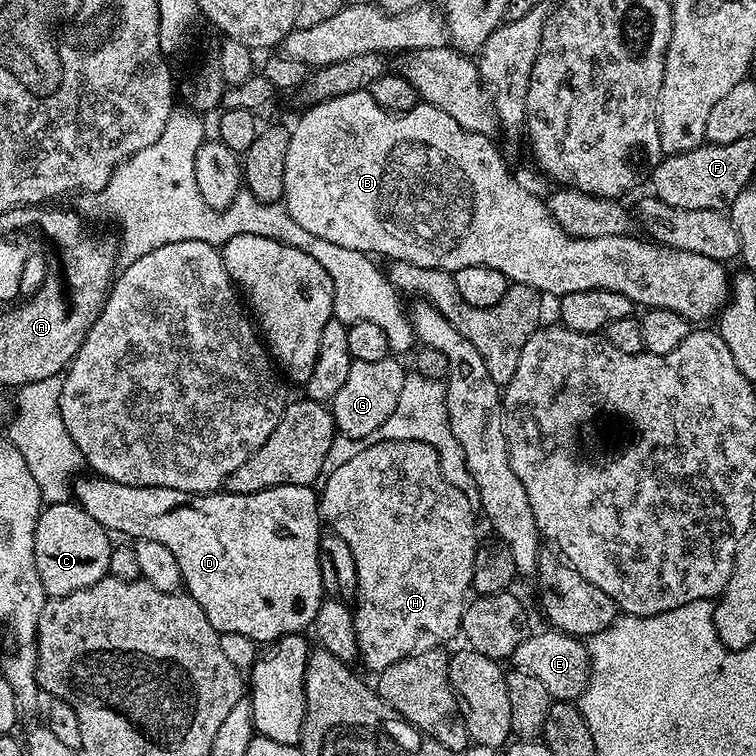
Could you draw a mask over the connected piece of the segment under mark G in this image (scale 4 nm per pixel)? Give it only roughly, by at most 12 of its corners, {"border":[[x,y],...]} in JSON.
{"border":[[396,358],[353,360],[330,402],[337,431],[364,437],[398,406]]}

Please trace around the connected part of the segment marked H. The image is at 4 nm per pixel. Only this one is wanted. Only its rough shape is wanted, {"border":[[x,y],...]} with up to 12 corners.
{"border":[[434,446],[322,482],[372,674],[459,637],[476,516]]}

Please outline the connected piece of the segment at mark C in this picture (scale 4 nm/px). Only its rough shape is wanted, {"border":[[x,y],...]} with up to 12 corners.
{"border":[[75,502],[47,505],[34,562],[49,597],[108,575],[113,537]]}

